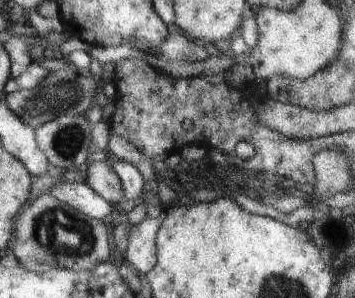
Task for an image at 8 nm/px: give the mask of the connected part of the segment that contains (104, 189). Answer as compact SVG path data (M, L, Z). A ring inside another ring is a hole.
M96 161L85 169L87 171L85 182L93 191L105 198L106 202L112 205L124 202L123 186L111 162Z

